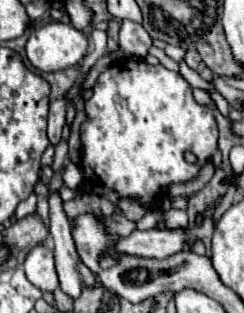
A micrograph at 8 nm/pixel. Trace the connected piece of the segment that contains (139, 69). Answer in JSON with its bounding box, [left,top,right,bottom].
[81,60,217,206]

